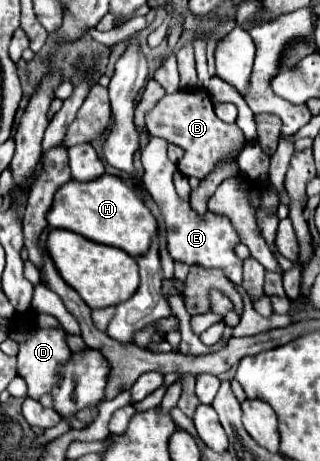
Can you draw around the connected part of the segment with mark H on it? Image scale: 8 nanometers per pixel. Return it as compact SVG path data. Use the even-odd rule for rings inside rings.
M104 174L92 182L70 180L62 184L54 194L54 202L46 218L52 228L64 228L92 242L120 248L132 258L138 258L138 254L146 254L146 250L150 250L150 242L158 228L156 218L146 204L120 178L110 174Z

